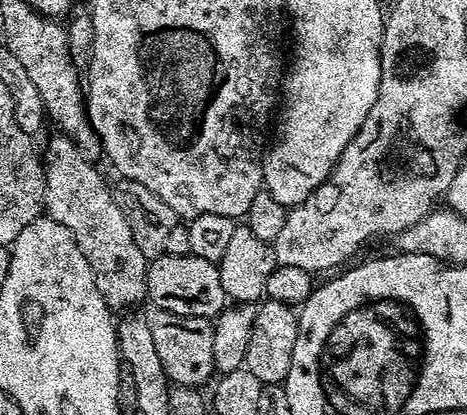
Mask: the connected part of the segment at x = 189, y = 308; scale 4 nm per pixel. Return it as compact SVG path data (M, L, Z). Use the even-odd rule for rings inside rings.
M199 256L153 257L146 269L146 295L154 308L163 308L181 316L205 316L217 318L228 307L224 282L220 282L217 264Z

